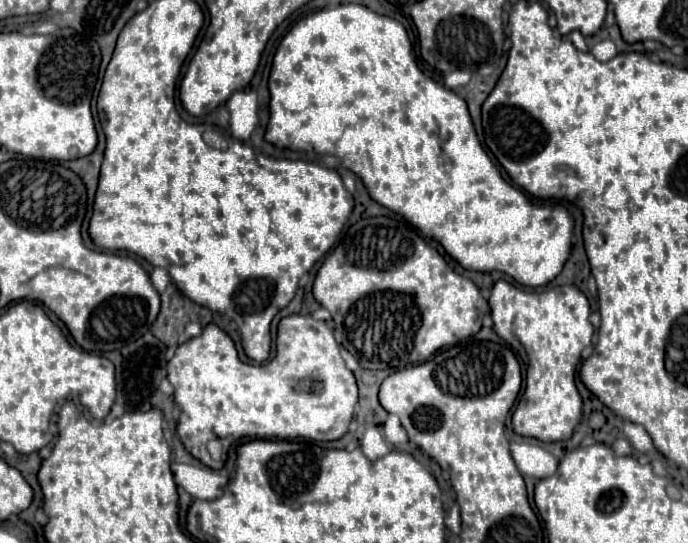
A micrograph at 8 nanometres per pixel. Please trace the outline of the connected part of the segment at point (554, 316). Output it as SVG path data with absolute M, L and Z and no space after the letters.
M498 281L492 287L492 295L488 299L492 309L494 331L508 343L520 343L528 355L528 369L526 369L526 389L518 407L512 415L512 427L522 437L534 437L544 443L552 441L566 441L572 437L574 427L582 415L582 397L576 389L574 375L582 355L582 349L592 343L594 327L590 323L590 303L586 295L576 285L562 285L542 293L528 293L508 281Z

